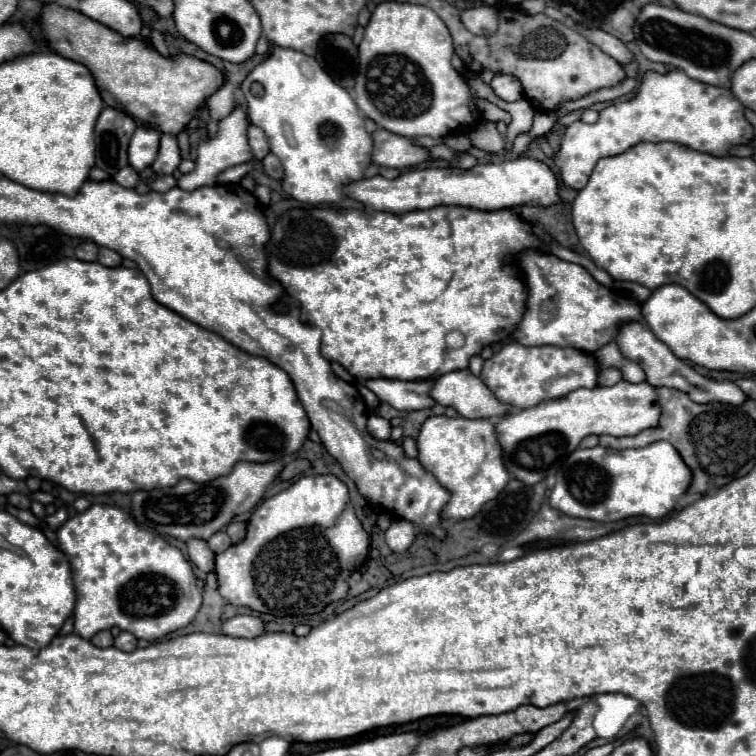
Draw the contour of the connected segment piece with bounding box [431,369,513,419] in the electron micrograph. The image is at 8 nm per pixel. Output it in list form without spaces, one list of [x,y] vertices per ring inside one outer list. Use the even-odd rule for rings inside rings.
[[[469,369],[441,375],[433,385],[431,397],[445,407],[455,407],[459,415],[469,419],[499,419],[513,411],[513,407],[497,403],[497,397]]]

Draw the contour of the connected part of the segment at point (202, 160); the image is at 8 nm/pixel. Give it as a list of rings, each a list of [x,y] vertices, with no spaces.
[[[237,107],[229,117],[225,117],[223,121],[219,121],[219,131],[215,137],[209,137],[207,141],[203,141],[197,149],[197,167],[195,171],[187,173],[187,175],[181,175],[181,179],[177,181],[177,185],[185,191],[193,191],[197,187],[205,187],[205,185],[213,185],[217,175],[229,167],[235,167],[239,163],[245,163],[251,159],[251,151],[249,151],[249,143],[245,139],[245,131],[249,127],[249,121],[247,121],[247,115],[241,107]]]

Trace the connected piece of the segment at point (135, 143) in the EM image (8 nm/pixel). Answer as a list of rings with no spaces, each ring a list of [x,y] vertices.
[[[139,125],[133,133],[133,139],[129,143],[129,163],[137,171],[147,169],[159,151],[159,139],[161,133],[149,125]]]

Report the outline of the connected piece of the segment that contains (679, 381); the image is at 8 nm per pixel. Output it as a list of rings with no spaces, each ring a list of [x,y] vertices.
[[[629,321],[619,325],[619,333],[615,337],[615,343],[621,349],[621,355],[629,361],[635,361],[643,367],[645,375],[647,375],[647,383],[653,387],[673,387],[679,391],[685,391],[693,401],[697,403],[709,403],[709,401],[721,401],[721,403],[729,403],[729,405],[741,405],[747,397],[745,393],[731,381],[713,381],[709,377],[699,375],[693,367],[689,367],[685,361],[677,359],[671,349],[661,343],[651,331],[649,327],[641,325],[639,321]]]

